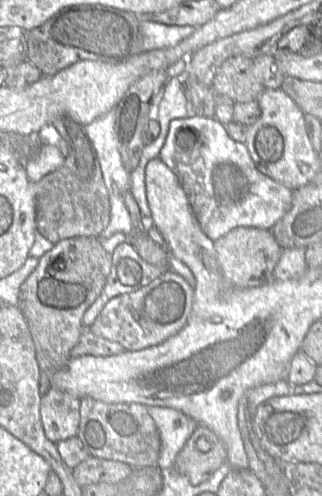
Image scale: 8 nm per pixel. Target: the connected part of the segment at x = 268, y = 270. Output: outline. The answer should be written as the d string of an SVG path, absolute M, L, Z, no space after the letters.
M236 227L214 244L224 278L238 288L253 288L269 282L283 250L271 230L255 227Z

